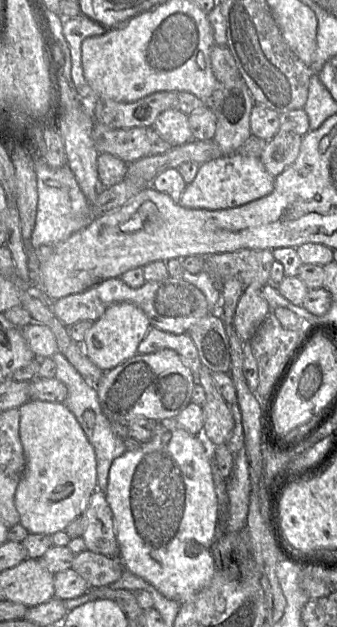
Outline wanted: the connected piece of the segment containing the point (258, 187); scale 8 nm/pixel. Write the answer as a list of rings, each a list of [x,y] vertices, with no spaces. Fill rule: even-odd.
[[[236,152],[199,165],[194,180],[187,184],[179,204],[191,209],[222,210],[263,198],[274,189],[274,179],[260,158]]]

